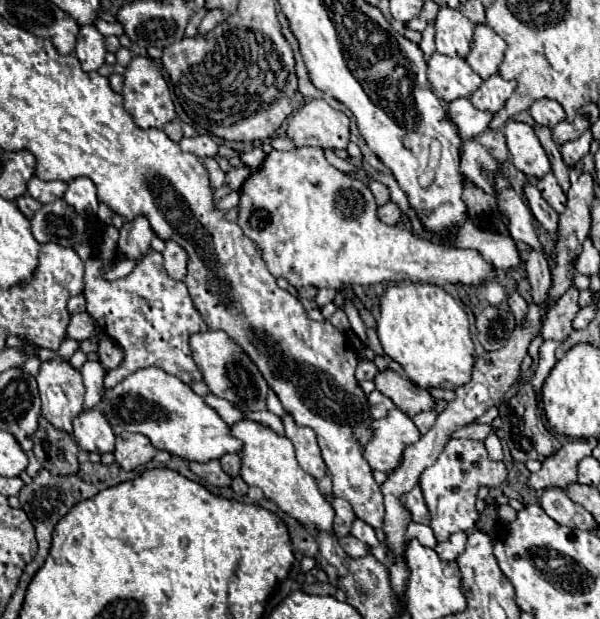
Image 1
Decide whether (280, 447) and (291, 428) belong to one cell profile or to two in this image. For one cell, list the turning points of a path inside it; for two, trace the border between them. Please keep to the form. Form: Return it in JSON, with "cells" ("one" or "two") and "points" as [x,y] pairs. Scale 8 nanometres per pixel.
{"cells":"two","points":[[284,436],[293,443],[299,466],[318,481]]}

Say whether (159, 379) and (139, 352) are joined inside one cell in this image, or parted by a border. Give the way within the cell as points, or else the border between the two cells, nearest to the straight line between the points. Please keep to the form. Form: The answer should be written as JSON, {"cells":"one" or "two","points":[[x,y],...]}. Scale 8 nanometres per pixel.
{"cells":"two","points":[[115,386],[137,370],[150,367],[161,368],[161,370],[165,370],[169,374],[178,376],[185,384],[191,385]]}

